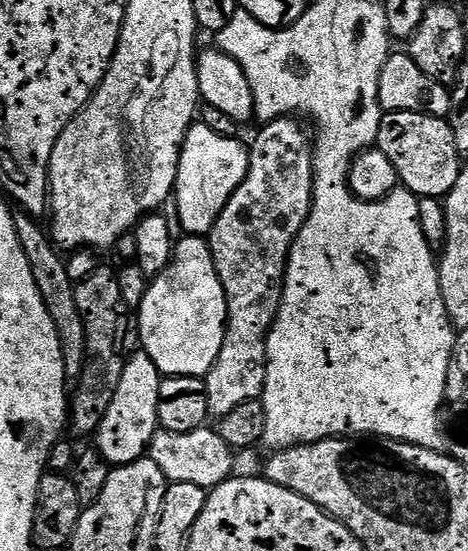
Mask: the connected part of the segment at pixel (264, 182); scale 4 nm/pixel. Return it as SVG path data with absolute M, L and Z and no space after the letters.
M286 116L266 122L254 136L249 146L247 176L239 188L227 200L223 212L215 220L207 241L215 260L215 272L223 284L227 300L227 324L223 336L223 348L215 356L215 364L205 375L207 404L214 419L227 416L239 404L260 399L265 390L267 376L267 340L275 316L281 307L281 293L285 287L285 266L289 262L289 250L293 239L300 232L313 203L313 142L311 134L300 126L296 117Z

